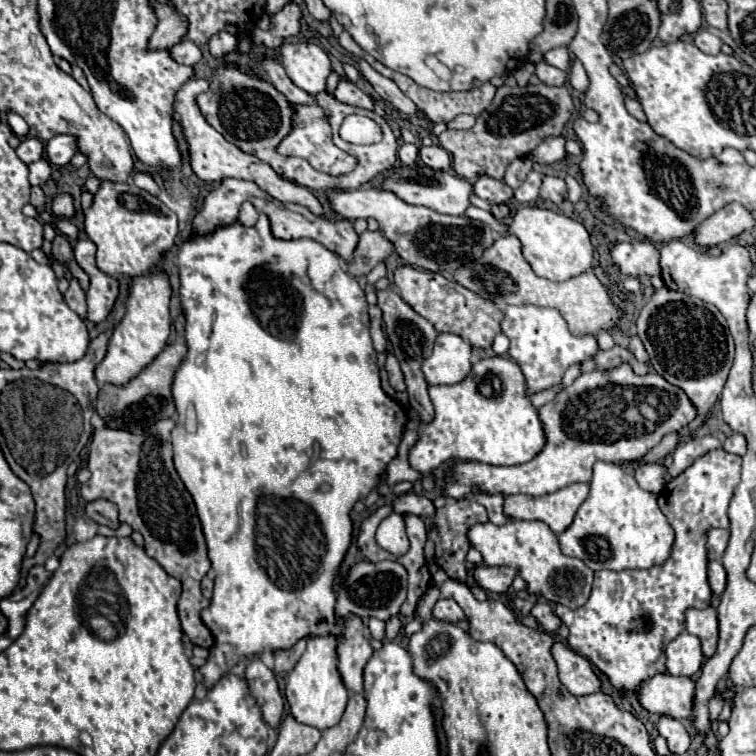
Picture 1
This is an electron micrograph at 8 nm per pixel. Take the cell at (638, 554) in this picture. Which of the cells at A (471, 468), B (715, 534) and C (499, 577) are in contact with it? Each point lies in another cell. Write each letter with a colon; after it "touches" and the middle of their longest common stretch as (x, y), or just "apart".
A: touches (605, 461)
B: apart
C: apart

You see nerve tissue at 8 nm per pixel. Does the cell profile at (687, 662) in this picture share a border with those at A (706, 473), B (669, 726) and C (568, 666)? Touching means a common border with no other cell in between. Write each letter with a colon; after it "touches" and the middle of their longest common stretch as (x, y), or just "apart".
A: touches (666, 646)
B: apart
C: apart

